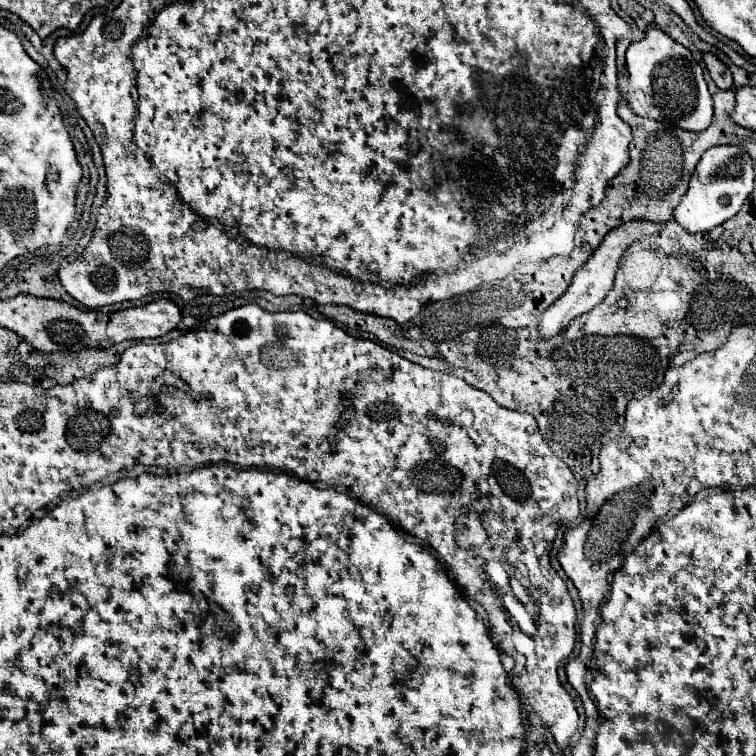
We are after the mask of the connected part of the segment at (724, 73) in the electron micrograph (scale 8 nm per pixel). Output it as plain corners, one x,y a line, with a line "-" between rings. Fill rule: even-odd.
704,53
704,63
706,63
706,69
710,71
710,77
712,77
714,83
718,85
718,89
728,91
728,89
734,87
734,83
732,83
732,73
730,73
730,69
728,69
724,63
720,63
720,61
718,61
714,55
710,55
710,53

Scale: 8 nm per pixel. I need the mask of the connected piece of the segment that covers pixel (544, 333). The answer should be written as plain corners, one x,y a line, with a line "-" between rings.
628,221
624,225
620,225
618,229
610,231
602,245
594,251
594,255
588,259
588,263
584,263
584,267
580,267
568,287
568,291
548,309
542,313
540,317
540,323
538,323
538,333
542,339
552,339
556,335
560,335
570,323
572,319
588,313
590,309
594,309
606,295
608,291
612,289
612,283
614,283
614,273
616,273
616,267
618,267
618,259
622,257
622,253
628,249
628,245
632,245
634,241
638,239
644,239
648,235
652,235
654,231
658,229
656,223
650,223
650,221

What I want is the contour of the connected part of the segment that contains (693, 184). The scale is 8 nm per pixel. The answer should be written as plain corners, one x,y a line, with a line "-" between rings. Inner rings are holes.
734,145
710,147
690,177
686,197
674,209
674,221
688,233
708,233
734,217
754,189
754,171
748,153

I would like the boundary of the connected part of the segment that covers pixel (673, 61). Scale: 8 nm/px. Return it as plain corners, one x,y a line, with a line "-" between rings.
650,25
646,29
646,37
628,47
626,67
630,77
626,103
638,117
672,121
672,125
694,133
710,127
712,97
708,93
702,67
694,61
692,53
686,47
672,41
658,27

